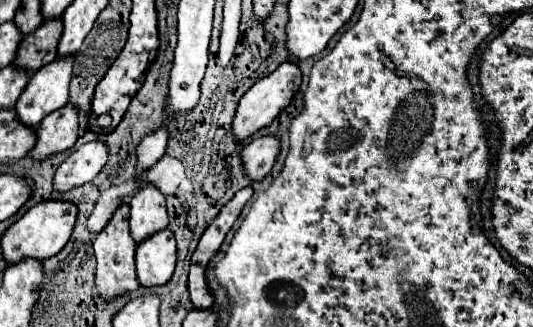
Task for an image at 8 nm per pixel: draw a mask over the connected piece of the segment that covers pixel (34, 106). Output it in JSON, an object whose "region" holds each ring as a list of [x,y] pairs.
{"region":[[[58,59],[38,75],[28,79],[18,103],[16,115],[22,125],[36,127],[46,115],[58,111],[68,103],[68,85],[72,77],[72,59],[70,63],[58,63]]]}

